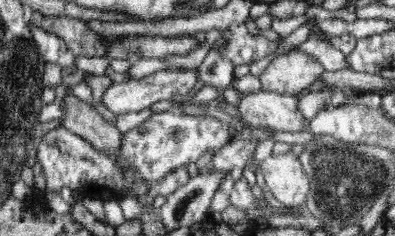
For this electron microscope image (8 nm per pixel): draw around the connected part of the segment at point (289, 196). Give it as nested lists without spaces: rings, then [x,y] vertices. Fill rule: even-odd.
[[[292,152],[271,154],[262,161],[262,173],[269,191],[288,208],[300,206],[310,192],[310,181],[298,156]]]

